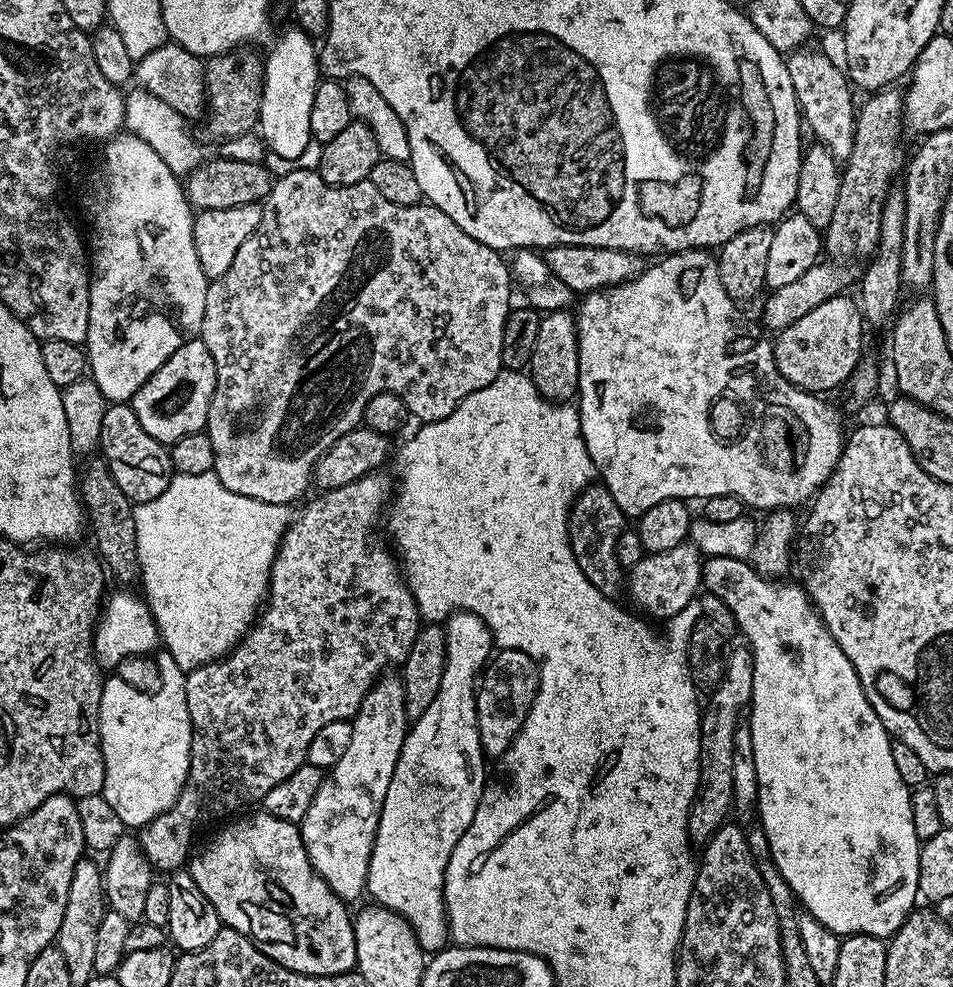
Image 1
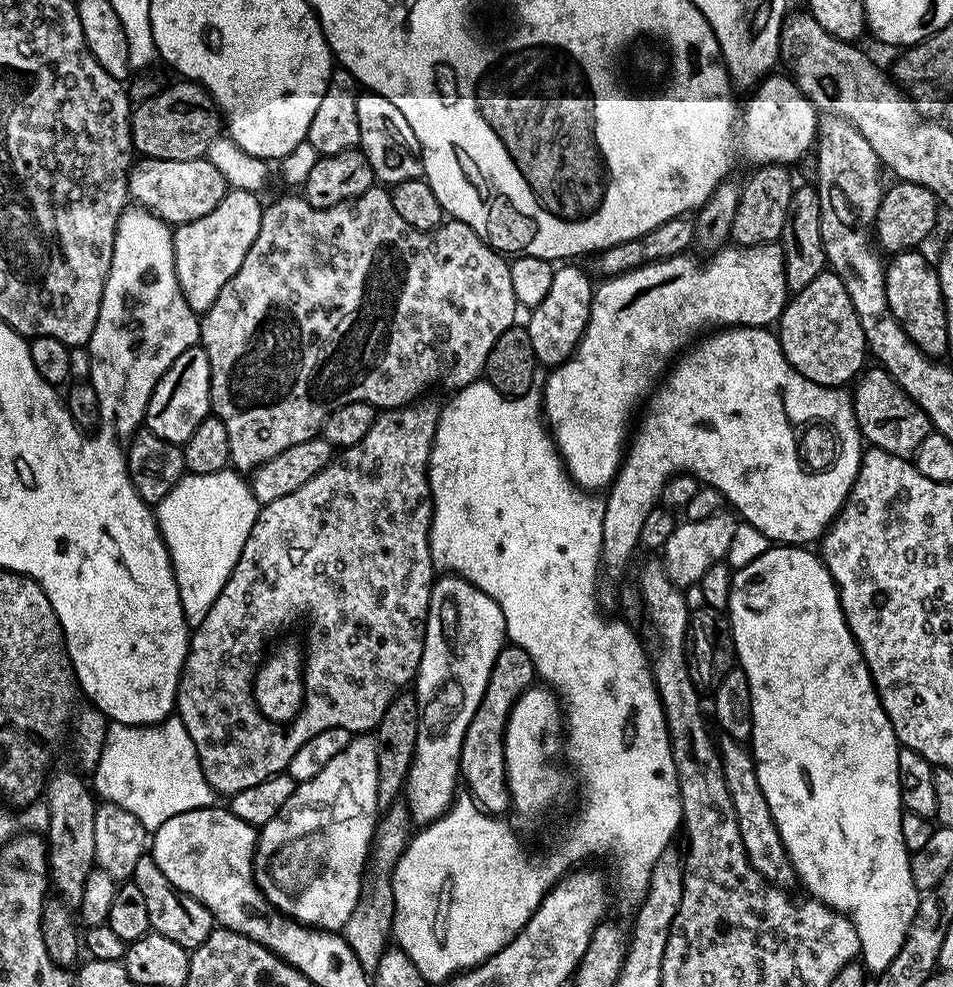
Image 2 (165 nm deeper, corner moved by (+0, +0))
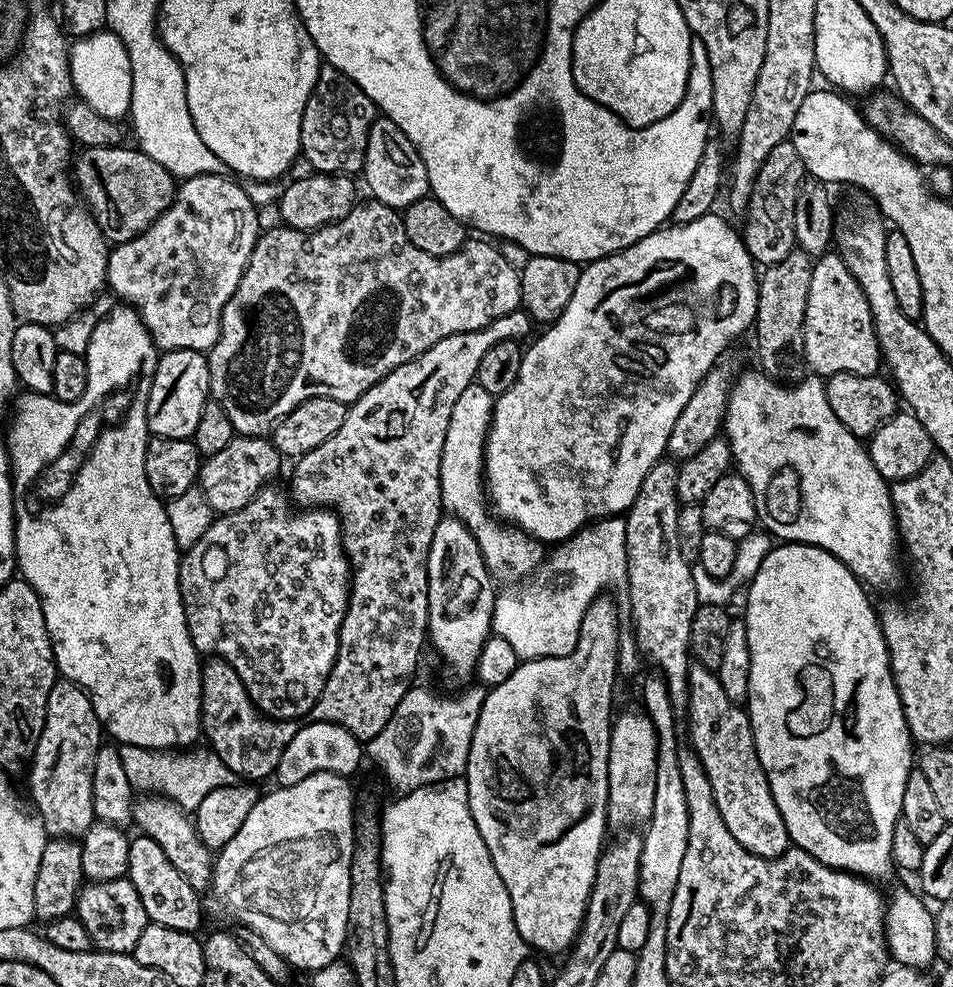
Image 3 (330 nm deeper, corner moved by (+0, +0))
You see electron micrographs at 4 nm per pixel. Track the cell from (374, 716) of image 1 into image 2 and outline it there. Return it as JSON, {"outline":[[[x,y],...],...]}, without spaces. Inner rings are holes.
{"outline":[[[368,734],[353,735],[342,754],[322,766],[314,778],[299,781],[289,791],[286,806],[282,806],[282,810],[278,810],[278,814],[258,832],[259,859],[268,863],[268,876],[273,886],[288,895],[286,916],[325,930],[343,929],[362,897],[360,879],[364,876],[364,864],[366,868],[370,860],[379,805],[376,742]]]}

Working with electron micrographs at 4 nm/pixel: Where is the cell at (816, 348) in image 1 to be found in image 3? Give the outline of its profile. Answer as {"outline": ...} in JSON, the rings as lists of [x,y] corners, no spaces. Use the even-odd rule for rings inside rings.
{"outline":[[[836,250],[827,251],[812,266],[804,319],[804,363],[820,378],[843,372],[875,376],[882,368],[880,343],[866,294],[862,294],[862,286],[858,286],[854,274]]]}

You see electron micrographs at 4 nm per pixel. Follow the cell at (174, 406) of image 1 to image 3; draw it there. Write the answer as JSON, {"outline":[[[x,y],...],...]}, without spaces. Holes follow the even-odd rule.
{"outline":[[[194,350],[164,352],[156,361],[156,373],[148,395],[148,431],[152,436],[186,440],[198,426],[198,414],[210,399],[208,390],[208,357]]]}

